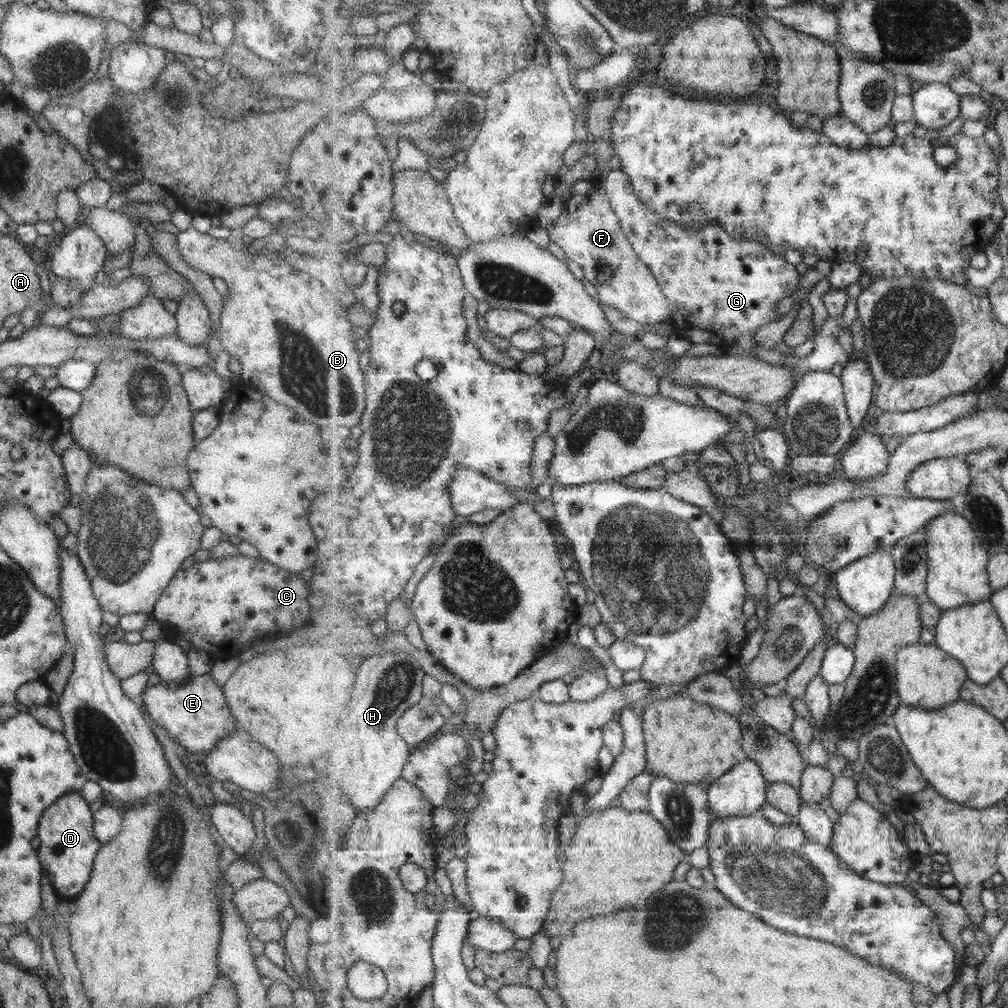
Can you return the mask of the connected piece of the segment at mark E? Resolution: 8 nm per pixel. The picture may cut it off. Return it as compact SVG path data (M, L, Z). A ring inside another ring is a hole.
M207 674L189 676L186 681L159 683L145 687L141 693L143 706L151 720L167 732L169 738L185 752L208 753L215 743L231 734L237 722L231 716L230 708L221 687Z

